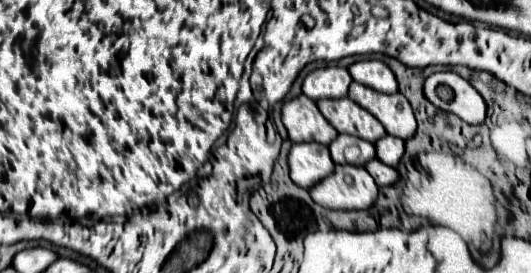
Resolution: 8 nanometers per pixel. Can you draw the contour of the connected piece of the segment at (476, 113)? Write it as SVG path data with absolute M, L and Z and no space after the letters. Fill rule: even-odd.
M452 71L430 75L424 81L424 97L438 107L440 113L454 113L466 123L482 123L486 119L486 103L480 93Z

